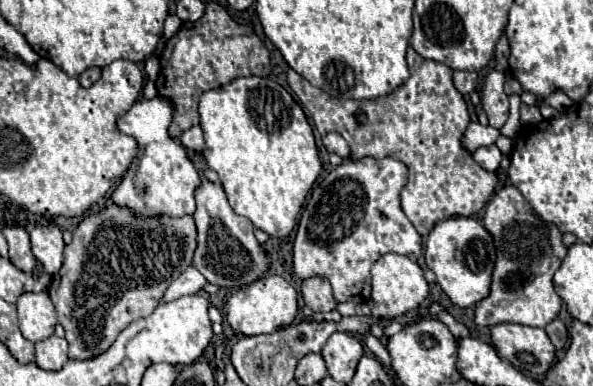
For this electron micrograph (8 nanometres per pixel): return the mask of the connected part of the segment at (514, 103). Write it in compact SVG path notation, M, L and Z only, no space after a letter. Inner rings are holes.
M513 94L509 96L509 117L506 124L502 127L503 131L506 131L507 137L516 138L520 132L520 105L519 95Z

